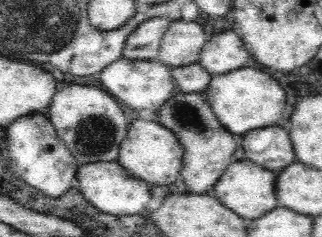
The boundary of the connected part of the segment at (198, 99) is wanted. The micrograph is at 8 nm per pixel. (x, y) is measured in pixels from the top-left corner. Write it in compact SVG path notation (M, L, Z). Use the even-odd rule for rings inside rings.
M178 92L162 103L153 113L156 113L154 117L158 124L170 130L182 146L180 175L184 177L188 191L190 193L210 193L214 183L234 161L232 155L237 150L237 142L235 135L218 121L205 92L191 92L190 94Z

